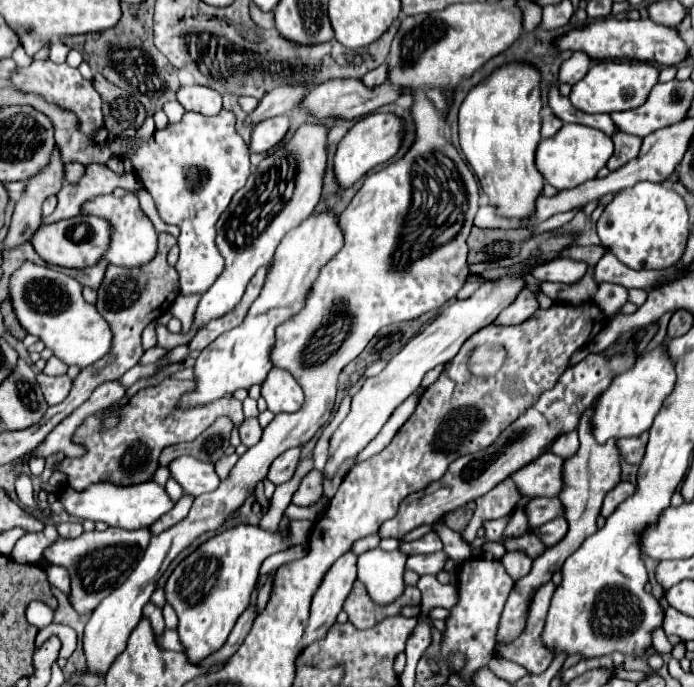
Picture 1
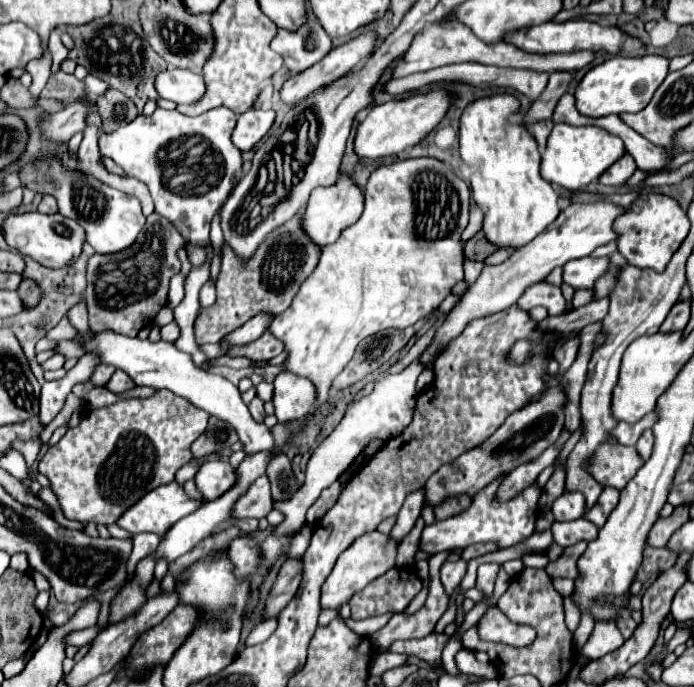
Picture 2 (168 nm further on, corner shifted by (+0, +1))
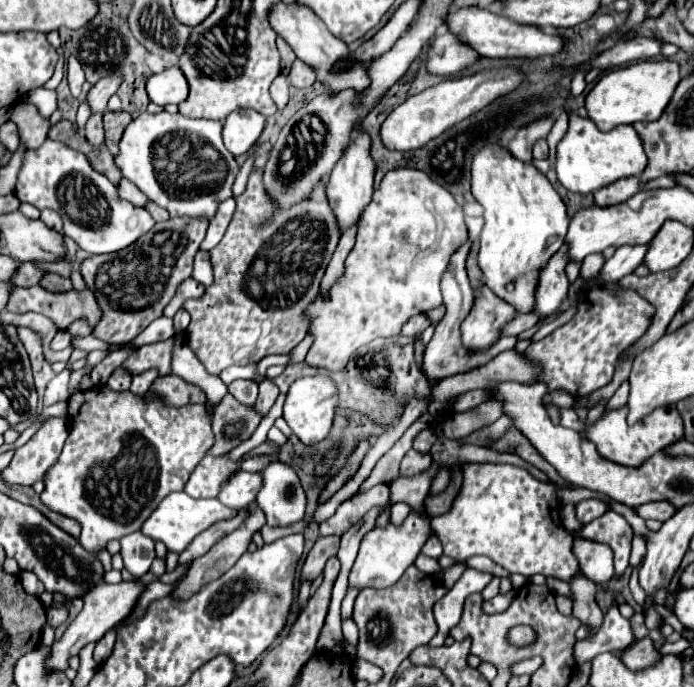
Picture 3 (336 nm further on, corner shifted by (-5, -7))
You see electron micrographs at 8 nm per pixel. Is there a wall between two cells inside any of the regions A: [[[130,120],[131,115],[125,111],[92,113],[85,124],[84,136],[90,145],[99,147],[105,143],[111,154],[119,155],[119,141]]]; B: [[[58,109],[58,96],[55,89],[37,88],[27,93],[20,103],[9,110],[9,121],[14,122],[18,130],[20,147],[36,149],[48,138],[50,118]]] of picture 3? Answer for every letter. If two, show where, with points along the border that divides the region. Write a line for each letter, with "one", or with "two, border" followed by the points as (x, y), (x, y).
A: two, border (104, 113), (102, 117), (104, 142)
B: two, border (23, 100), (32, 103), (40, 113), (48, 118)

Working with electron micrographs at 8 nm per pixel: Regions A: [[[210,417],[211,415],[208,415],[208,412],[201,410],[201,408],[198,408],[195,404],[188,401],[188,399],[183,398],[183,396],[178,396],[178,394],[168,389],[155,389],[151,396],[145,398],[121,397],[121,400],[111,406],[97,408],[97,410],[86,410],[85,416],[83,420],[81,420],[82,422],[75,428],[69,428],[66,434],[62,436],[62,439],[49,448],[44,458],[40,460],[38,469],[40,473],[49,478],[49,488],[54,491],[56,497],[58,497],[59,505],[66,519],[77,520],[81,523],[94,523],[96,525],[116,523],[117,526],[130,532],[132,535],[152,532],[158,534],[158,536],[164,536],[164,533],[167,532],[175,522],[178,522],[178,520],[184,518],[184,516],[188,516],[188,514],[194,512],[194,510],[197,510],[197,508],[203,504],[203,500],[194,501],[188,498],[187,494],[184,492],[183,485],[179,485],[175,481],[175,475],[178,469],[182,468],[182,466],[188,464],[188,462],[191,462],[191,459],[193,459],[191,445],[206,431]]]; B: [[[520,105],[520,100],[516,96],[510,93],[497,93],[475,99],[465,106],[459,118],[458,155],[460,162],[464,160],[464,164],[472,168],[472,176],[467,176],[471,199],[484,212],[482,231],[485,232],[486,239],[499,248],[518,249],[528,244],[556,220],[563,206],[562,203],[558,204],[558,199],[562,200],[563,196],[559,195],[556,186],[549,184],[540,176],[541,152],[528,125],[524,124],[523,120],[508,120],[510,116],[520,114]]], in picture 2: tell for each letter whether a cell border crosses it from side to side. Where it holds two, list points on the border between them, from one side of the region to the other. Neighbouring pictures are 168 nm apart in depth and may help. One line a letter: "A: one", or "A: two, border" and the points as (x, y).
A: two, border (174, 481), (161, 483), (147, 491), (132, 503), (115, 522)
B: one

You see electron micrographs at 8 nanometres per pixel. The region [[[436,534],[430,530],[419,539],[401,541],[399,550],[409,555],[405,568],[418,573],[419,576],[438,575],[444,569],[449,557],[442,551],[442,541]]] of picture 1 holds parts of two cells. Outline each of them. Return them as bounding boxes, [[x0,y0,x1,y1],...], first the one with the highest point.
[[399,530,442,555],[405,550,448,576]]

